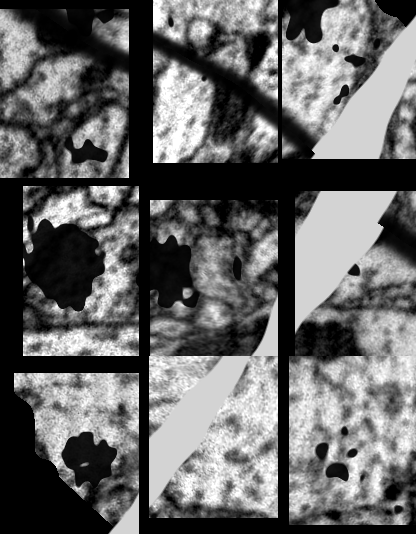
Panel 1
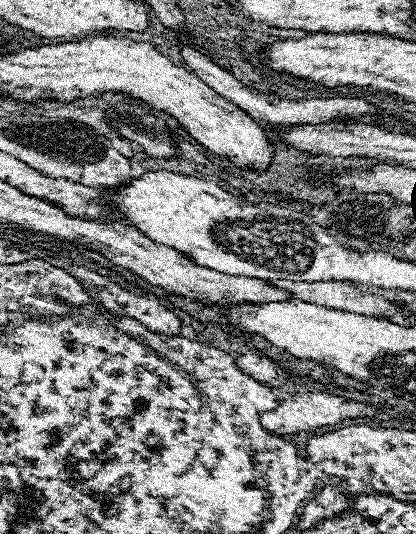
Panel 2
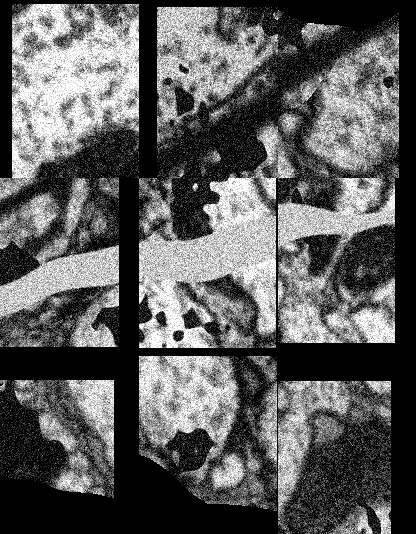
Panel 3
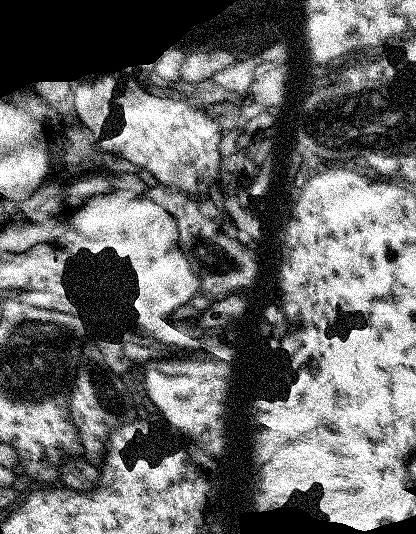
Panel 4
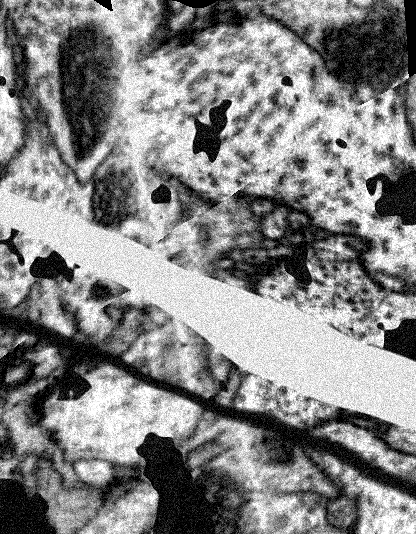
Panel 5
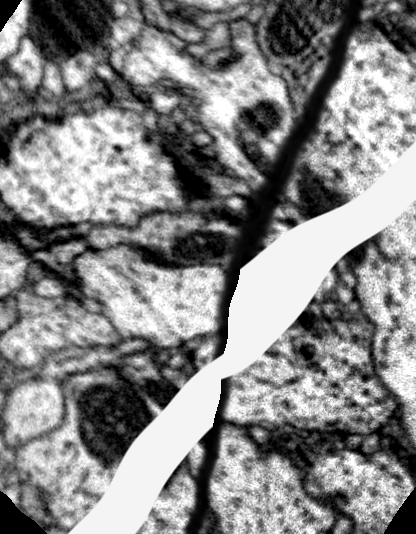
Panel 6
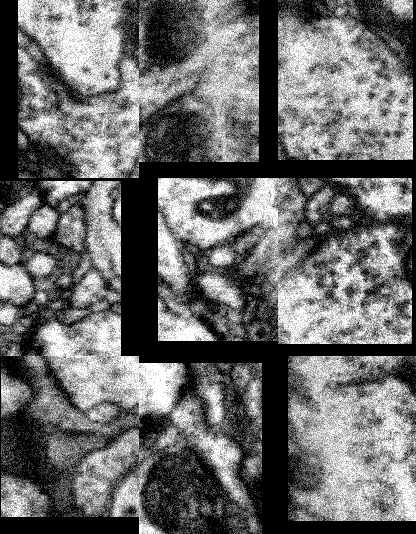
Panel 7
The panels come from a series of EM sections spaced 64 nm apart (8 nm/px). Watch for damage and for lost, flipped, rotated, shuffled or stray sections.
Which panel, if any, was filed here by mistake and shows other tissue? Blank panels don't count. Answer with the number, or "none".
2

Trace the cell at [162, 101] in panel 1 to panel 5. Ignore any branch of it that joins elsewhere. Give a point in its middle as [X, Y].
[126, 411]

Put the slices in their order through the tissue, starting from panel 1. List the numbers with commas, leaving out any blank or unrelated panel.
1, 3, 6, 4, 5, 7

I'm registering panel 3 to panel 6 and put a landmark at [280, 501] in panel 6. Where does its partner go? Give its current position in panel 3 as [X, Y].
[355, 66]

